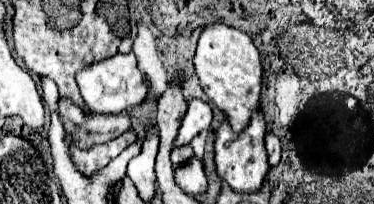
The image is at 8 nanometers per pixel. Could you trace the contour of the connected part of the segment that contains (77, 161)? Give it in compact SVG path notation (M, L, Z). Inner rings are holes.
M127 130L123 136L107 142L107 144L99 144L99 146L93 146L93 148L77 148L71 140L71 136L69 134L65 136L71 160L83 176L93 176L99 170L103 170L115 156L121 154L121 150L125 150L135 140L137 140L137 134L133 130Z

